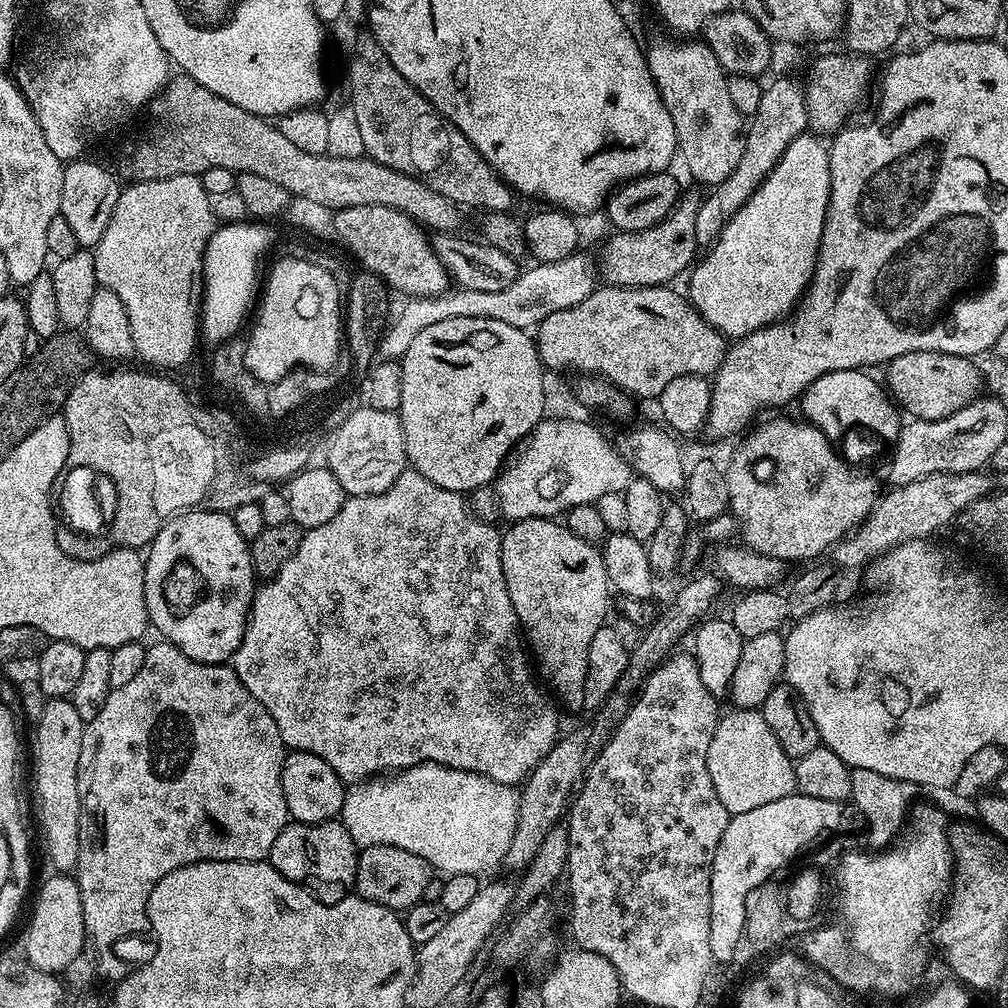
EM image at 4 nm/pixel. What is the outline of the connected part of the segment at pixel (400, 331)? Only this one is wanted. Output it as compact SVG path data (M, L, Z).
M577 250L574 255L562 258L558 262L539 262L521 271L503 290L470 290L459 286L449 287L447 292L437 296L417 296L409 299L400 313L395 313L389 323L384 337L380 339L379 355L386 360L399 361L410 350L414 338L426 330L426 326L434 326L434 322L446 322L446 318L490 318L494 322L506 322L506 326L514 326L525 330L535 330L542 321L550 318L554 310L566 310L570 306L578 306L582 298L586 298L598 287L598 264L595 259L583 256Z

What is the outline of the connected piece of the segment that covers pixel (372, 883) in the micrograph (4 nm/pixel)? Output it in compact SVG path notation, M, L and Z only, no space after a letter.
M370 846L359 849L356 858L354 892L363 900L369 900L378 906L391 908L397 914L403 914L413 908L419 900L427 897L428 888L432 883L434 883L434 869L428 865L426 858L418 858L418 854L410 854L410 850L402 850L398 846Z

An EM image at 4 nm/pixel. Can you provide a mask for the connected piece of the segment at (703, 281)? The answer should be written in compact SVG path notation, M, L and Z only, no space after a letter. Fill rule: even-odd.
M819 135L794 138L770 174L750 194L750 198L730 219L715 244L695 261L687 277L686 295L692 305L725 336L739 338L759 328L783 320L800 303L816 269L822 230L830 202L830 162L828 148Z

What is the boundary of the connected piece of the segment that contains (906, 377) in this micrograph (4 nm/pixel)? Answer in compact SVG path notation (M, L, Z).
M911 351L889 361L885 378L887 389L899 407L913 419L938 421L949 417L977 399L982 378L969 357L942 354L936 351Z

